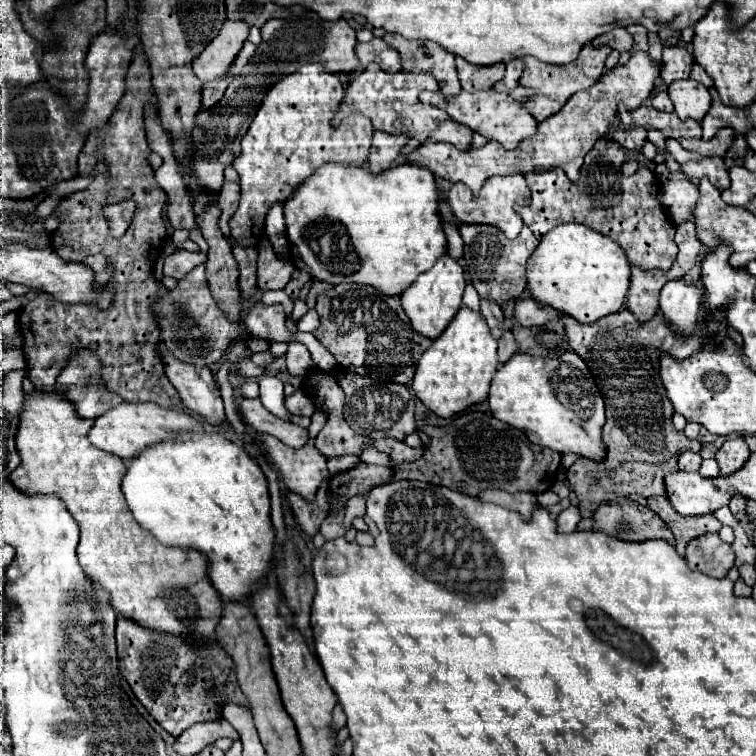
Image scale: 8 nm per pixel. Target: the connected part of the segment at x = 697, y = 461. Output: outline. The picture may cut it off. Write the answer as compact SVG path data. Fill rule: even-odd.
M681 452L679 454L679 470L685 470L685 472L695 472L695 470L699 470L699 466L701 466L701 456L699 454L695 454L695 452Z

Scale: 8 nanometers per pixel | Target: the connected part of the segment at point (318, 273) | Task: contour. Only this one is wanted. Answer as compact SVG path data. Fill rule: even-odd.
M327 162L303 180L285 202L285 224L287 240L295 254L293 258L301 262L297 264L299 270L331 284L369 284L381 288L387 296L399 296L421 272L429 270L447 248L441 216L437 212L435 178L427 168L411 162L393 164L379 174L371 174L367 166Z

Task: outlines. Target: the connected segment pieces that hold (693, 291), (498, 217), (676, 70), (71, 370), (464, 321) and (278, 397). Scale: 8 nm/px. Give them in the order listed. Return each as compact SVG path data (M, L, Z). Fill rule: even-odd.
M685 278L669 280L659 296L659 310L681 336L689 336L699 320L703 304L703 286L689 284Z
M521 174L487 178L477 196L465 184L453 182L453 186L449 190L449 198L447 198L447 202L453 210L453 216L459 218L461 222L465 222L465 224L497 224L497 228L501 228L505 232L505 236L509 236L509 238L517 236L517 232L521 232L521 228L523 228L523 220L515 212L513 206L529 204L529 200L531 200L531 192Z
M665 46L663 48L663 70L661 78L671 84L673 80L689 78L691 66L693 66L693 56L685 46Z
M81 348L69 358L67 366L61 370L57 384L55 384L55 394L65 396L75 406L75 412L79 418L97 418L101 416L101 412L107 412L109 408L113 408L113 404L119 404L123 400L121 396L117 396L105 386L101 372L103 372L103 364L95 356L95 352Z
M461 306L449 326L423 352L415 368L413 390L417 398L437 416L449 418L471 404L483 402L489 394L489 384L499 368L497 340L493 338L487 320L481 312Z
M265 374L259 378L259 388L261 388L259 400L269 412L277 412L283 408L285 394L283 394L283 382L279 378Z

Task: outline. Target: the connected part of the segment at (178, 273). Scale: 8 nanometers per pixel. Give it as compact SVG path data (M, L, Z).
M177 250L171 256L165 258L163 262L163 276L171 278L183 278L187 272L191 272L197 264L205 262L207 256L201 252L187 252L187 250Z

